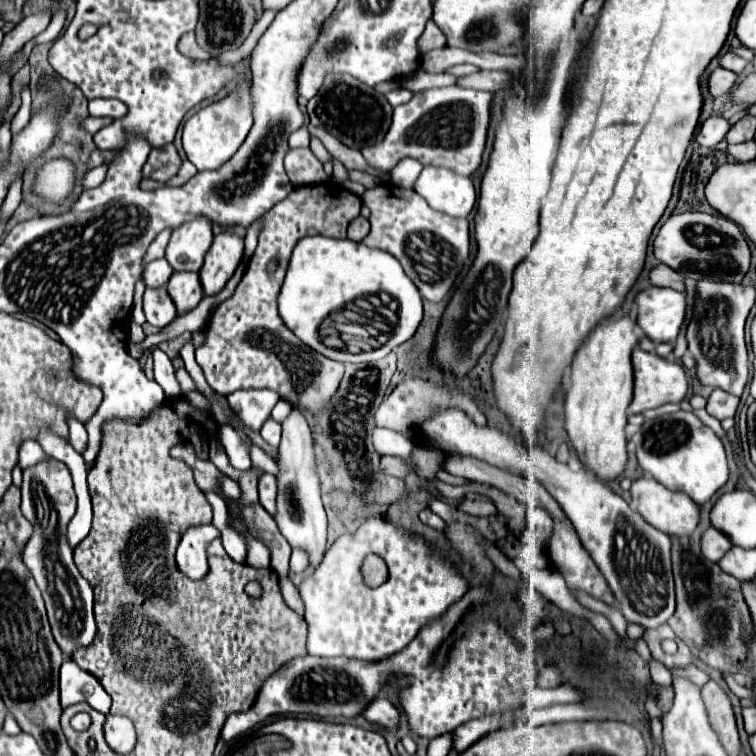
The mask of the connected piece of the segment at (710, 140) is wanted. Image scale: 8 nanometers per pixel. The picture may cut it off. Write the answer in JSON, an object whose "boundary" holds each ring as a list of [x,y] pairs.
{"boundary":[[[721,113],[717,115],[711,115],[703,125],[701,125],[701,131],[697,135],[697,143],[703,145],[703,147],[715,147],[719,141],[725,139],[727,131],[731,129],[731,123],[729,119],[725,119]]]}

